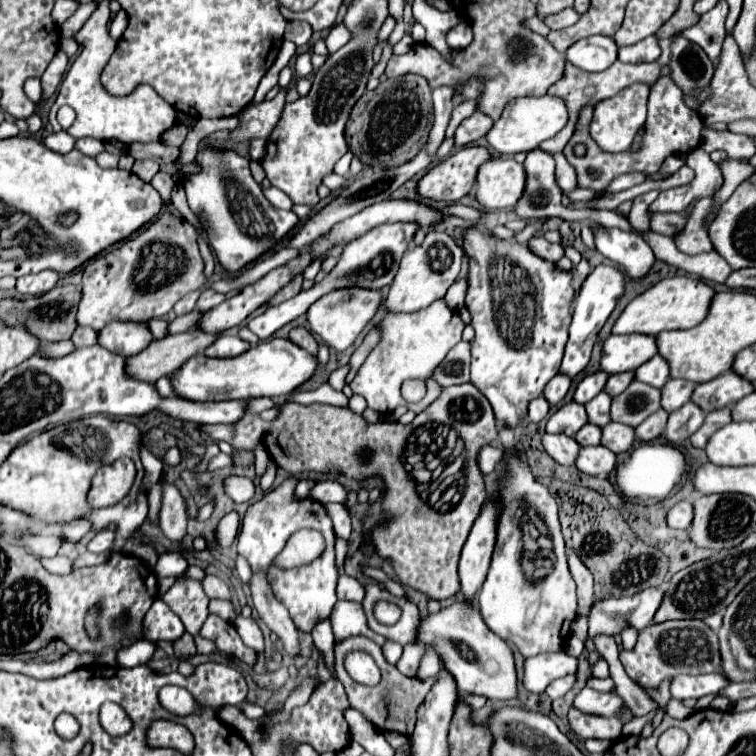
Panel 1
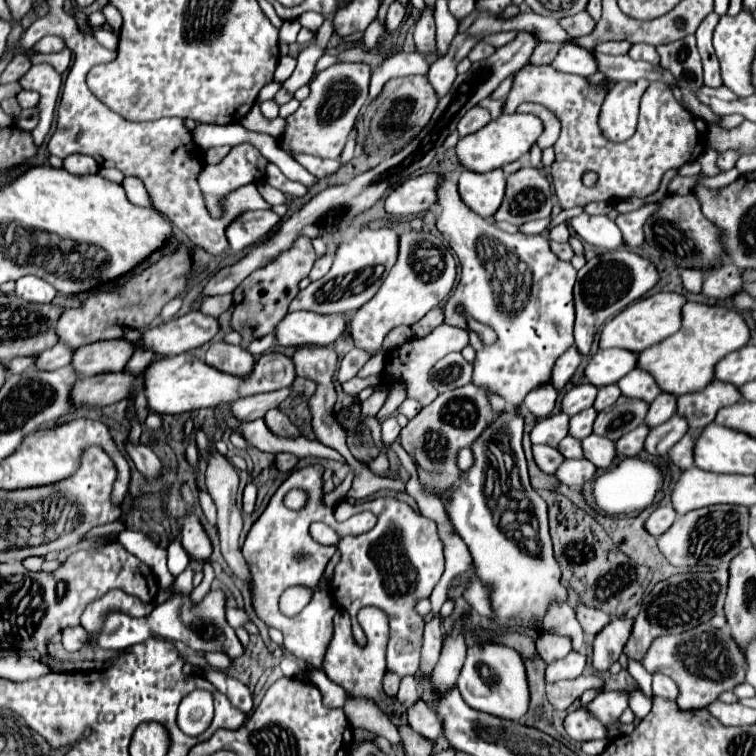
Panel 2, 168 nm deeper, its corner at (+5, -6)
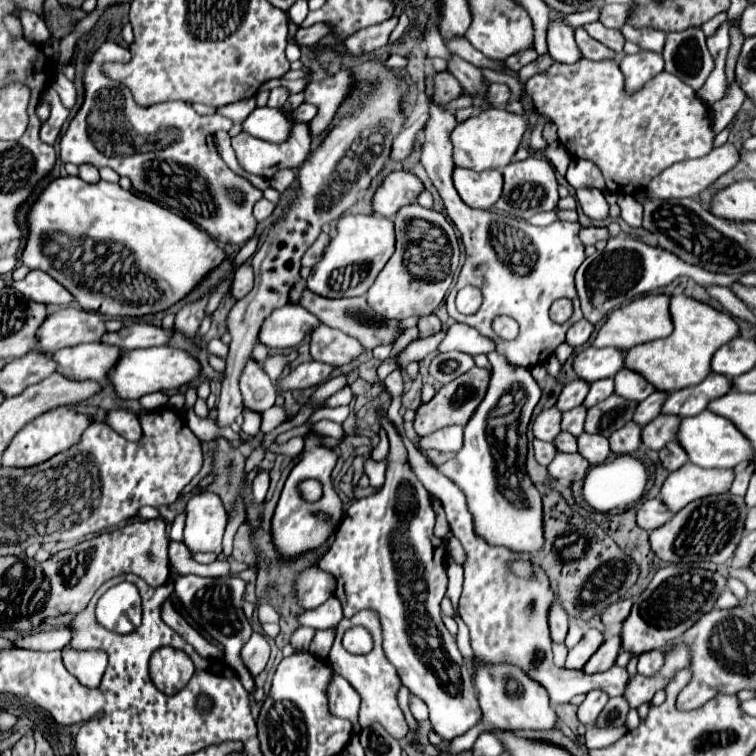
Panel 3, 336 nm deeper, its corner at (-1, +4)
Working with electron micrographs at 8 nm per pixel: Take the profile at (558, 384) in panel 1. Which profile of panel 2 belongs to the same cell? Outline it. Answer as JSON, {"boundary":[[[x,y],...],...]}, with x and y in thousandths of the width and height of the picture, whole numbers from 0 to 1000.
{"boundary":[[[755,456],[742,470],[742,475],[737,475],[737,480],[731,485],[731,512],[742,515],[755,501],[755,496],[761,493],[761,488],[763,488],[766,480],[769,480],[769,467],[763,464],[761,456]]]}

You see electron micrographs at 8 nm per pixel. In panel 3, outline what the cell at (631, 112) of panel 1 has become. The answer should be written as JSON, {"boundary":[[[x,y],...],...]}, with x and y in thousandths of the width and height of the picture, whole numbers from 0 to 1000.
{"boundary":[[[848,67],[843,73],[824,73],[819,83],[827,99],[827,120],[843,123],[856,107],[877,94],[877,75],[864,67]]]}

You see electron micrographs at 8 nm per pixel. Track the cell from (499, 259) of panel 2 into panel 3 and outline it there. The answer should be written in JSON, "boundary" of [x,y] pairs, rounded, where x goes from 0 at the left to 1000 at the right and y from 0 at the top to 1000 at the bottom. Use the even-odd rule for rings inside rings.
{"boundary":[[[567,139],[570,157],[562,165],[560,173],[560,202],[557,216],[573,239],[575,250],[581,253],[589,282],[597,287],[597,295],[607,303],[612,324],[615,324],[615,351],[607,361],[604,377],[594,385],[589,401],[591,414],[602,425],[618,427],[628,433],[636,443],[652,448],[649,425],[657,417],[673,417],[687,427],[687,443],[681,451],[655,451],[655,464],[665,470],[676,483],[681,485],[708,485],[713,480],[721,480],[721,475],[747,451],[750,435],[771,422],[771,414],[766,409],[766,393],[761,385],[761,358],[774,345],[771,321],[766,319],[766,295],[753,292],[734,292],[724,300],[708,300],[700,298],[692,290],[671,287],[660,279],[639,279],[639,276],[623,276],[620,271],[612,271],[610,261],[604,258],[597,229],[602,226],[602,216],[597,213],[597,171],[602,171],[604,160],[597,147],[589,147],[586,142]],[[607,377],[626,377],[636,382],[639,388],[639,403],[626,417],[612,417],[602,409],[602,390]],[[750,393],[758,398],[758,419],[737,430],[726,422],[726,406],[734,396]]]}

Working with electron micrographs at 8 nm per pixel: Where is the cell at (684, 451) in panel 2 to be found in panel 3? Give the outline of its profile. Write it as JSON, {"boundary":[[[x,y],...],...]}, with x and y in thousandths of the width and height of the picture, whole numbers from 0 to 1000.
{"boundary":[[[888,583],[877,597],[872,597],[872,604],[877,618],[885,623],[893,623],[909,612],[909,599],[903,599],[903,591],[898,589],[898,583]]]}

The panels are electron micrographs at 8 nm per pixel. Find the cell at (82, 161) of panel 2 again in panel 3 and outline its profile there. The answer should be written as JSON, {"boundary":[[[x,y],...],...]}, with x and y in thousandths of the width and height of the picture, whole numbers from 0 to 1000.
{"boundary":[[[104,218],[104,234],[115,242],[128,242],[131,239],[131,226],[126,218]]]}

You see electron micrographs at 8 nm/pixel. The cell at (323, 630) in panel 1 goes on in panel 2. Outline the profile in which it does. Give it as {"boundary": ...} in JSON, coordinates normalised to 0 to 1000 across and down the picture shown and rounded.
{"boundary":[[[462,922],[454,940],[467,962],[483,962],[485,967],[493,967],[496,972],[507,972],[515,978],[517,985],[530,983],[530,972],[525,962],[512,951],[512,946],[493,927]]]}

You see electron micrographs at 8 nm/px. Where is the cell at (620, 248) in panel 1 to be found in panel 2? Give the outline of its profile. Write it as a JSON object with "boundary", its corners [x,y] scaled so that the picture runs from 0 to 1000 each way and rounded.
{"boundary":[[[769,282],[755,290],[755,300],[761,308],[787,327],[798,329],[816,329],[824,324],[824,313],[819,300],[803,284],[776,284]]]}

